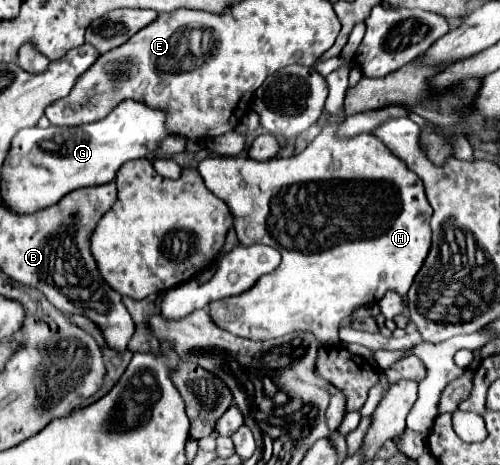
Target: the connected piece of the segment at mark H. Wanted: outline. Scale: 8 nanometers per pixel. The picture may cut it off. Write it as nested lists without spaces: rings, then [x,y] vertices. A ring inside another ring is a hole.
[[[359,22],[339,54],[345,64],[327,76],[329,96],[325,108],[331,112],[331,124],[323,128],[323,132],[309,142],[303,152],[265,162],[243,156],[227,156],[205,158],[199,164],[199,174],[203,176],[207,188],[229,206],[239,244],[251,244],[251,238],[245,234],[245,226],[249,222],[259,222],[265,226],[261,244],[281,252],[279,268],[267,276],[261,276],[251,290],[209,304],[211,320],[235,336],[249,340],[271,340],[291,332],[311,332],[319,344],[339,344],[337,330],[341,322],[347,320],[355,308],[381,300],[387,290],[395,290],[401,296],[407,294],[429,252],[431,206],[425,198],[423,182],[399,158],[395,158],[377,136],[353,136],[349,140],[335,138],[337,126],[345,120],[341,108],[347,90],[349,62],[355,58],[363,34],[365,24]]]

